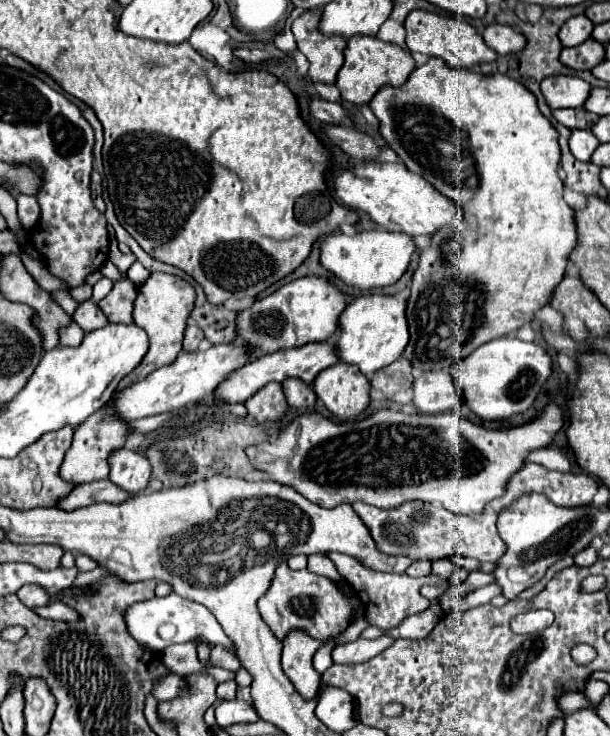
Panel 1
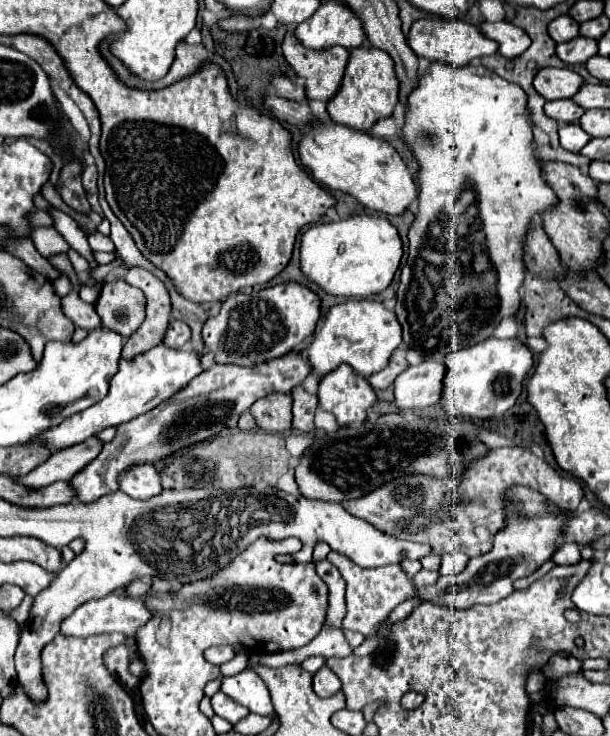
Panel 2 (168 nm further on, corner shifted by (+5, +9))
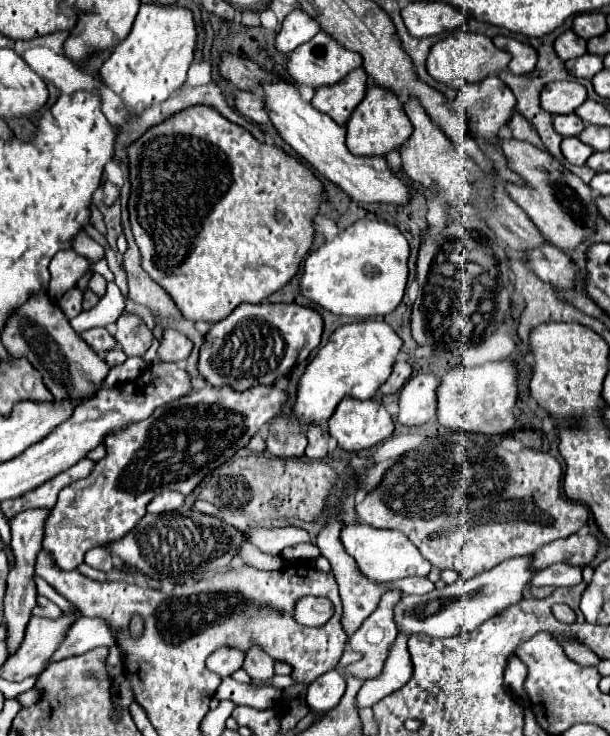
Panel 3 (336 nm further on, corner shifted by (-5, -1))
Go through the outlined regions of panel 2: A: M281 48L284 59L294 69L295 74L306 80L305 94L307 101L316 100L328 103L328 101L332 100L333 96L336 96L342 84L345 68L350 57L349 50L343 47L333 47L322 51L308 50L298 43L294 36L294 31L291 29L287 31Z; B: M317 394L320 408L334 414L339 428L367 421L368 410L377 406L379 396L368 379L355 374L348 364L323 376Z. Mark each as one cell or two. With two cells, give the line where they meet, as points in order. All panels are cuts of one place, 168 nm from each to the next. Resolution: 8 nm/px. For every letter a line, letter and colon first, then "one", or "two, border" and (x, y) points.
A: one
B: one

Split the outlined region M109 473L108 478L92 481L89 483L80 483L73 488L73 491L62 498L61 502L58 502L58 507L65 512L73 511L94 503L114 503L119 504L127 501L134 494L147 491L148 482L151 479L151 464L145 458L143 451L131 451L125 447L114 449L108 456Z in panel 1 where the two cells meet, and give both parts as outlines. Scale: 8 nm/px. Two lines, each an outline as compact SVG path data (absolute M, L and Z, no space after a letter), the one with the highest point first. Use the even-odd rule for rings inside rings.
M125 447L114 449L108 456L109 480L126 492L139 494L147 491L151 479L151 464L143 451Z
M105 478L76 485L67 497L62 498L61 502L58 502L56 507L65 512L69 512L94 505L94 503L104 502L119 504L133 496L133 493L118 488L113 481L109 480L109 478Z

